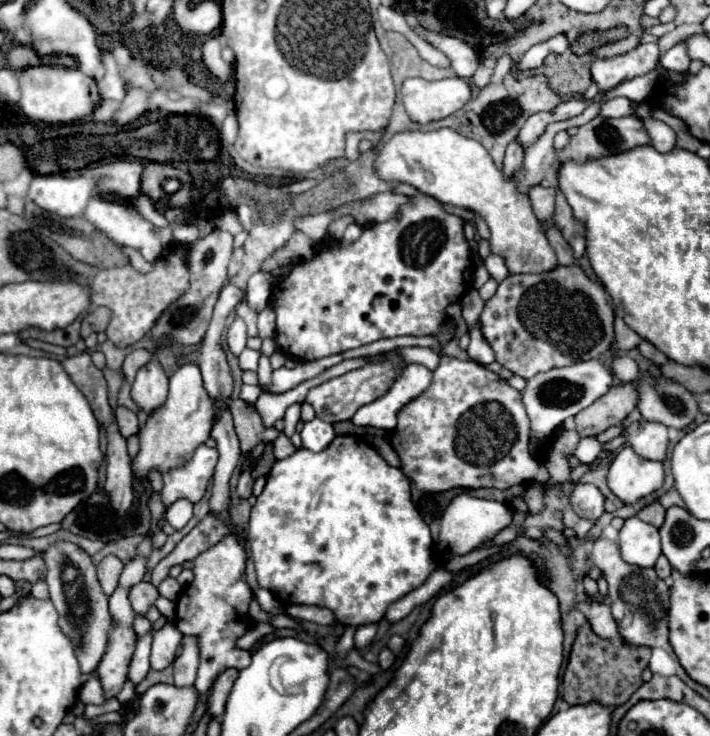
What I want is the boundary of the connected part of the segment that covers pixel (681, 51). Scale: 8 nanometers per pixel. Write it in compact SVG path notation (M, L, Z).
M678 42L674 48L670 48L664 56L662 56L662 66L664 68L672 68L674 72L684 72L690 66L690 56L688 56L688 44L686 42Z

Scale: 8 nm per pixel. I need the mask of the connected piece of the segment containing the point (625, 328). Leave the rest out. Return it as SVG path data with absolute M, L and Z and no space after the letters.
M608 296L608 304L614 308L614 316L616 316L614 328L616 328L616 344L618 344L618 348L620 350L632 350L632 348L636 348L642 338L618 316L618 310L616 310L616 306L614 306L614 302L612 302L610 296Z

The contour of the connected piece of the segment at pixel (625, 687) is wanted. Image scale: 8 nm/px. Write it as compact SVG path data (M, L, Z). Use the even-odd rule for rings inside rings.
M588 624L580 628L572 648L574 656L570 654L570 662L564 672L564 690L562 690L562 696L570 706L588 704L592 700L604 706L620 706L640 688L642 684L640 676L648 666L650 658L648 648L628 648L624 644L614 644L610 640L596 636Z

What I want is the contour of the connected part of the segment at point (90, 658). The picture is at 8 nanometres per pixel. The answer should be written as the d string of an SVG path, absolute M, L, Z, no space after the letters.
M56 542L44 552L48 568L46 584L50 588L50 600L58 610L58 626L76 648L76 658L82 674L92 674L106 650L112 618L108 614L108 598L100 590L96 568L90 556L72 542Z

